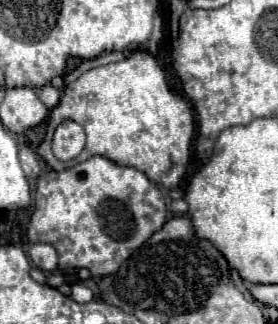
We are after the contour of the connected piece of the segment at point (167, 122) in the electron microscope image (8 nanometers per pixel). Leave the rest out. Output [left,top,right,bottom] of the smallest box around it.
[38,50,194,188]

